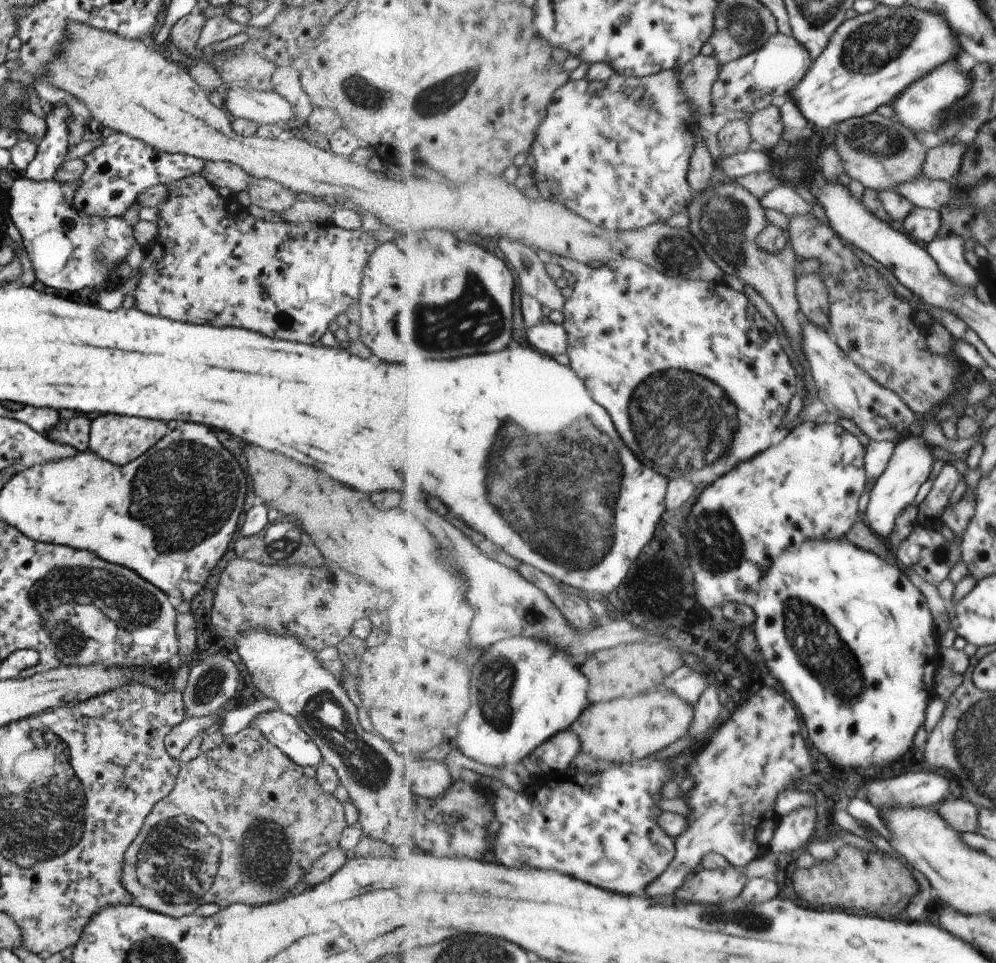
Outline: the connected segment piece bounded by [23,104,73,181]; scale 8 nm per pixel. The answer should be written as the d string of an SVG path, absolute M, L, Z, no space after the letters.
M52 105L45 114L45 130L37 140L36 153L33 160L25 167L23 177L32 181L46 181L65 161L68 146L68 122L72 114L66 105Z

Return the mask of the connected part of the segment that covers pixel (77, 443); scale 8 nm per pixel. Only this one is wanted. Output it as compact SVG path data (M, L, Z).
M74 414L68 418L60 418L45 432L45 436L54 443L69 445L81 452L88 448L88 432L90 420L85 415Z

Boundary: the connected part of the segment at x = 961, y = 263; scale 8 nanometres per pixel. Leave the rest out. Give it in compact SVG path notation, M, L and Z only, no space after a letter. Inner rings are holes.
M959 235L938 236L927 244L926 249L949 278L972 287L977 286L979 279L975 267L964 255L964 237Z

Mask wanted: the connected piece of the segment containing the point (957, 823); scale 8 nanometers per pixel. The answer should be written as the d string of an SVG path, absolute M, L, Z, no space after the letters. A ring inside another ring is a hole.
M951 795L933 810L957 831L975 833L977 830L980 809L976 804L971 804L967 798Z

